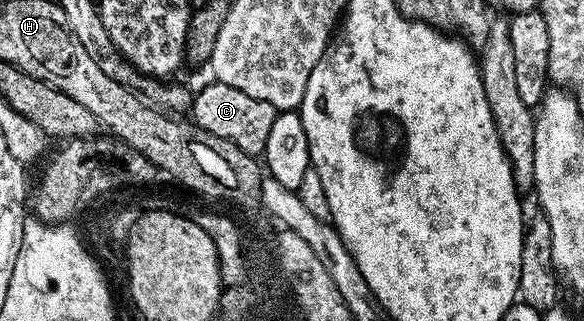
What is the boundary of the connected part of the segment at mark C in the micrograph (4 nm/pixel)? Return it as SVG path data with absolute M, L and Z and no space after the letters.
M215 82L196 93L192 99L191 120L213 136L232 141L249 156L259 158L265 151L266 139L278 114L276 107L266 101L248 96L240 89Z

